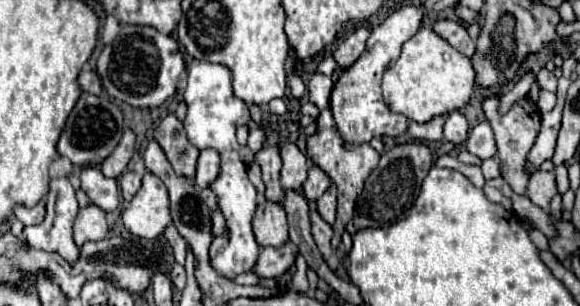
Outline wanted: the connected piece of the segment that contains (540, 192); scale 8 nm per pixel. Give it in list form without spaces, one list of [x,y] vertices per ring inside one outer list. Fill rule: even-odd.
[[[538,169],[536,173],[530,175],[530,181],[528,181],[528,187],[526,187],[526,197],[542,207],[544,211],[550,209],[550,199],[554,197],[556,193],[556,183],[554,183],[554,173],[548,173],[548,171],[542,171]]]

